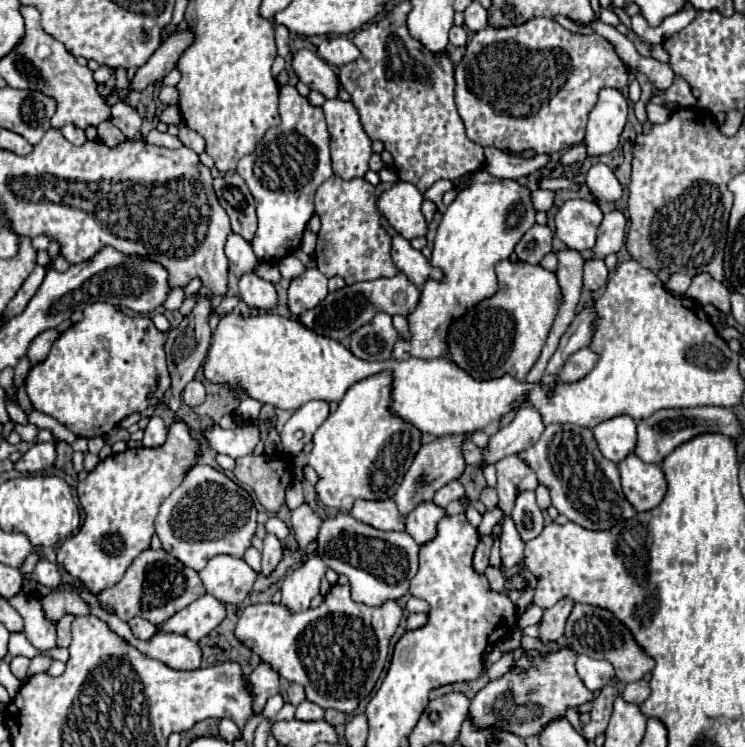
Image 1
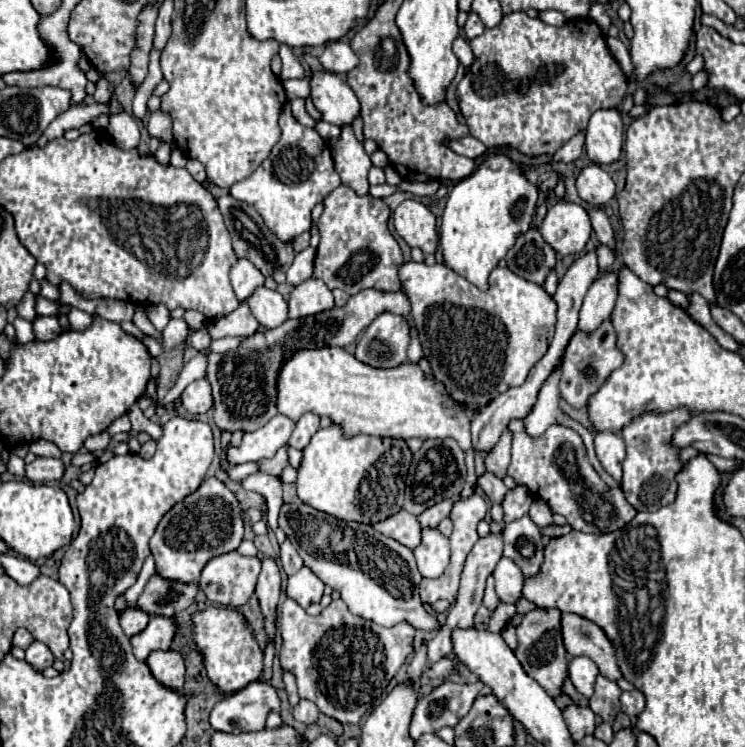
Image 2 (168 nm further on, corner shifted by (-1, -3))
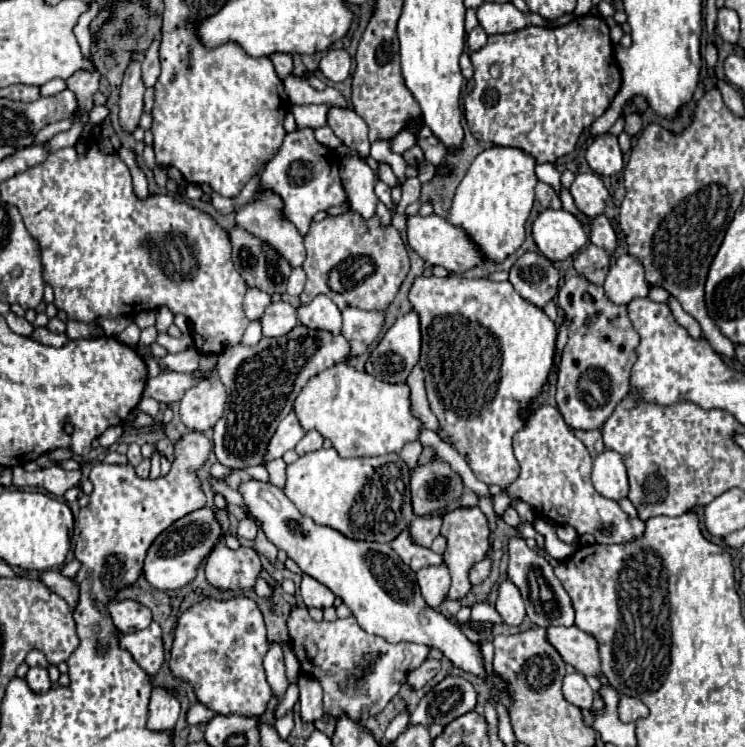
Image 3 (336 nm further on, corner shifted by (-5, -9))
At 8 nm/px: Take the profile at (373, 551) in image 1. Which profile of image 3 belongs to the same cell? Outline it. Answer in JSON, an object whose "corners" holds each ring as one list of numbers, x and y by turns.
{"corners":[[250,480,240,486,240,492,248,510,262,522,266,536,270,526,270,540,276,548,282,548,304,574,328,586,352,610,366,632,382,636,388,642,414,642,438,648,454,666,482,678,498,694,510,692,510,682,502,674,486,670,480,644,466,638,458,624,426,604,416,582,416,572,402,562,390,544,352,540,330,526,316,524,292,504,282,488,270,482]]}

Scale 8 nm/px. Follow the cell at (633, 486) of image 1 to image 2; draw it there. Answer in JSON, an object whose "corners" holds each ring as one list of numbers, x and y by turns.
{"corners":[[676,408,672,412,652,412,646,410,638,418,634,418,628,426,624,426,618,434,626,442,626,458,622,462,624,478,622,478,622,492,626,500,640,512,656,512,662,506,668,506,676,500,676,474,682,470,684,462,680,460,680,448,670,446,670,438,690,414,696,414,688,408]]}

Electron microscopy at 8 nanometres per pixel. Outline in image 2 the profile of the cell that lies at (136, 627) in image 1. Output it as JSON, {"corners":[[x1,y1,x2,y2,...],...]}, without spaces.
{"corners":[[128,608,120,614,120,626,128,636,134,636,138,632,142,632,148,626,148,614,144,610,138,608]]}

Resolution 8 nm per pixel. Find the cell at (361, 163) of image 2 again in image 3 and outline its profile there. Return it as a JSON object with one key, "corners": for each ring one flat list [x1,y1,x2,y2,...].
{"corners":[[348,156,348,158,342,158,340,178,342,178,342,184,346,188,350,206,356,212,360,212,362,218,374,216,378,198,374,194,376,176,374,176,372,168,362,158]]}

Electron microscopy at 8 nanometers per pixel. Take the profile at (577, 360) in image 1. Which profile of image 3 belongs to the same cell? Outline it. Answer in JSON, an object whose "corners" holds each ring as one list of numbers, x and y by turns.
{"corners":[[570,278,558,292,558,304,564,310,566,316,570,316,570,340,562,354,562,364,558,370,558,382,556,382,556,402,558,410,562,412,566,424,570,428,580,430,592,430,602,426,610,414,614,412,616,404,628,394,630,388,630,370,636,362,634,348,638,346,638,332,634,332,634,326,630,324,630,318,626,314,626,306,616,306,606,300,602,286,594,286,584,278]]}

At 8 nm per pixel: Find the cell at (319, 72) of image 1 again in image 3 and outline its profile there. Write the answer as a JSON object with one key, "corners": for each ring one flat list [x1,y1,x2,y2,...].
{"corners":[[330,106,328,108,328,126,346,146,358,150,362,156,368,156,368,150,370,150,368,124,350,106,348,108]]}

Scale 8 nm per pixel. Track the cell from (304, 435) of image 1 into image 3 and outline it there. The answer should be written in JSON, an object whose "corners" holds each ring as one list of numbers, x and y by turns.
{"corners":[[308,430,306,436,296,444,296,452,298,452,298,456,304,456,306,452,312,452,312,450,322,448,322,442,324,442,324,438,322,438,320,432]]}

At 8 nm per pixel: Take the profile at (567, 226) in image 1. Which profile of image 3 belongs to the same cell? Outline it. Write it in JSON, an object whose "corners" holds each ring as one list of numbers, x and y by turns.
{"corners":[[562,208,544,210,532,224,532,236,538,250,552,262,574,256,588,242,582,222]]}

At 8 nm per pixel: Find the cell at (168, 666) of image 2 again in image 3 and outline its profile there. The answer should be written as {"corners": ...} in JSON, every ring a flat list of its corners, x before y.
{"corners":[[156,686,150,696,150,718,148,728,150,730,172,730,180,714,180,702,178,698,164,686]]}

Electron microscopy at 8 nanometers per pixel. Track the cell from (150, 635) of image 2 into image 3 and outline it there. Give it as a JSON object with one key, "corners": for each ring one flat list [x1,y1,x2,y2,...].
{"corners":[[152,622,146,630,138,630,132,634,120,634,120,644,126,648,132,658,140,664,140,668,154,676,164,664,164,640,162,630,156,622]]}

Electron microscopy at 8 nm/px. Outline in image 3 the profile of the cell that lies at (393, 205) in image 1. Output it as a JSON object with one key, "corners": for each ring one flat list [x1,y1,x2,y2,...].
{"corners":[[414,214,414,216,408,216,406,230,408,230,410,248,430,266,440,264,452,274,462,274,462,272,482,264,482,256,480,256,478,248,468,240,468,236,462,232,462,228,452,226,446,218,440,218,436,214,432,214,432,216]]}

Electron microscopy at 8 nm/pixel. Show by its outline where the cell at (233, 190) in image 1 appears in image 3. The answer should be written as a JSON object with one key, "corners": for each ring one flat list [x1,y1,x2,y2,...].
{"corners":[[238,224,230,230,230,242,234,266,248,286,262,288,270,294,286,292,292,268,282,254]]}

